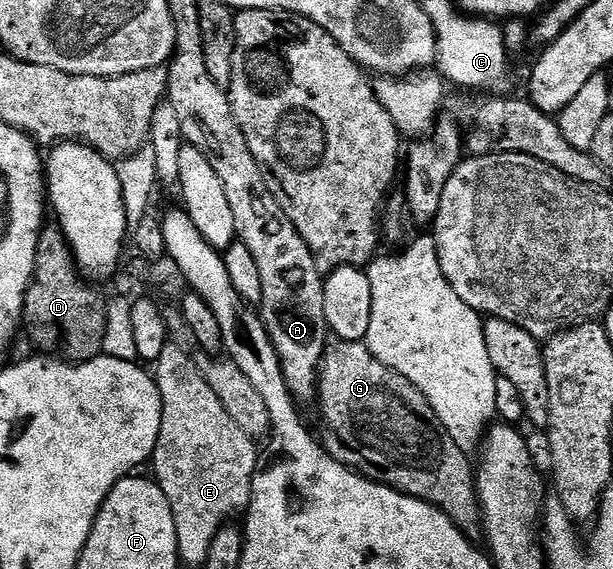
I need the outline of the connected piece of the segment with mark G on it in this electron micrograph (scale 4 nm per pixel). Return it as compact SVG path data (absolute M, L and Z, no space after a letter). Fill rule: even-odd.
M335 341L323 352L323 365L319 372L317 408L323 418L321 442L329 454L341 465L358 471L366 479L384 483L397 489L402 495L433 503L455 522L468 536L475 537L481 531L481 508L477 490L477 475L470 463L468 452L463 451L443 430L437 413L429 401L401 373L381 365L367 347L366 342L345 343Z

